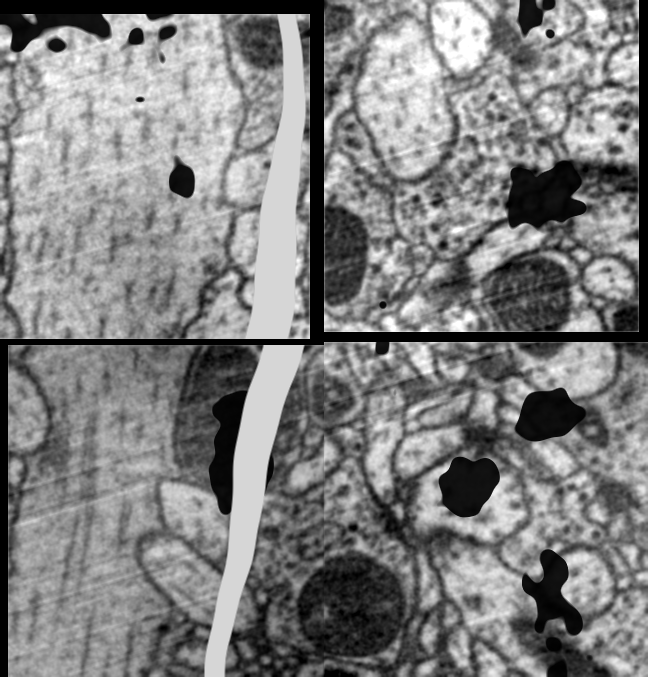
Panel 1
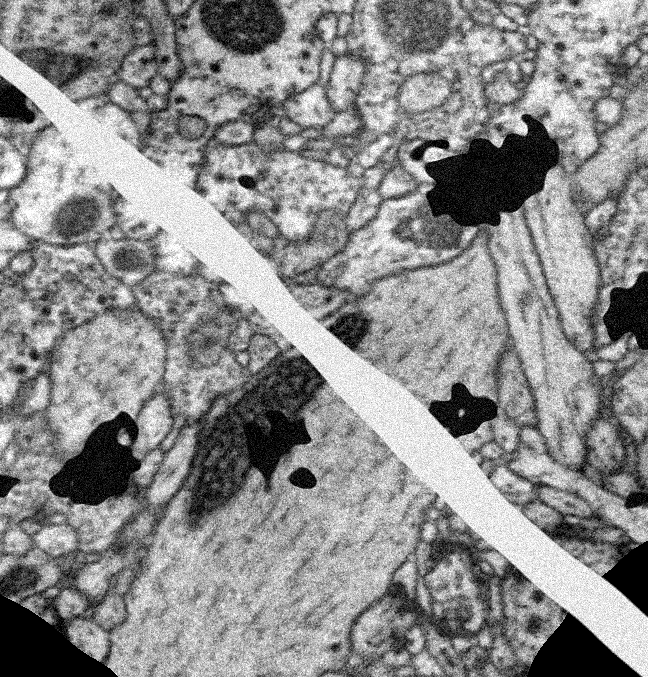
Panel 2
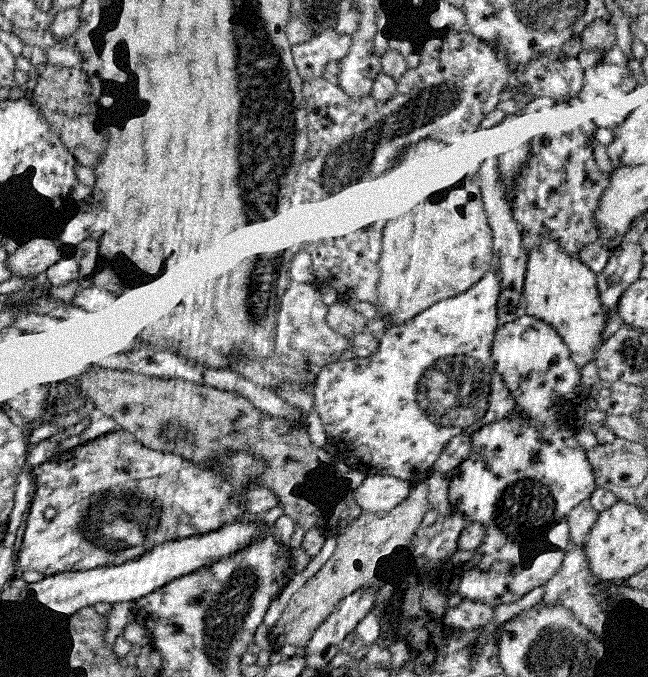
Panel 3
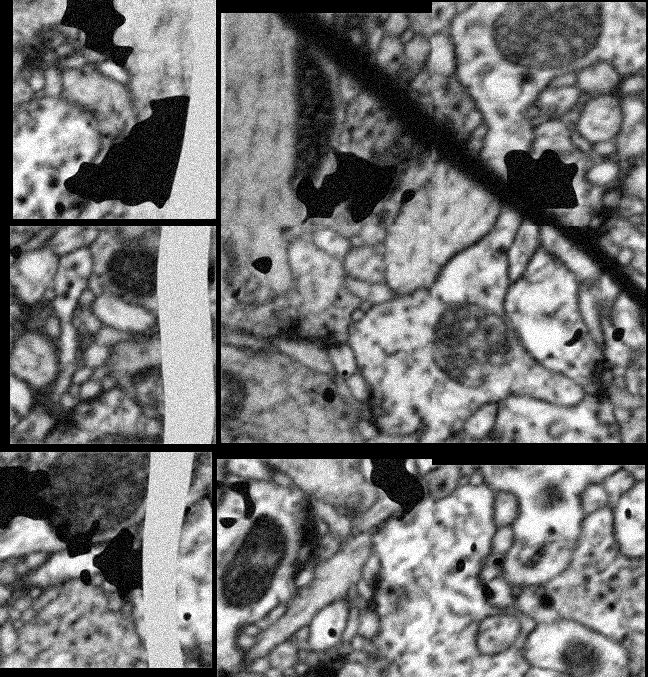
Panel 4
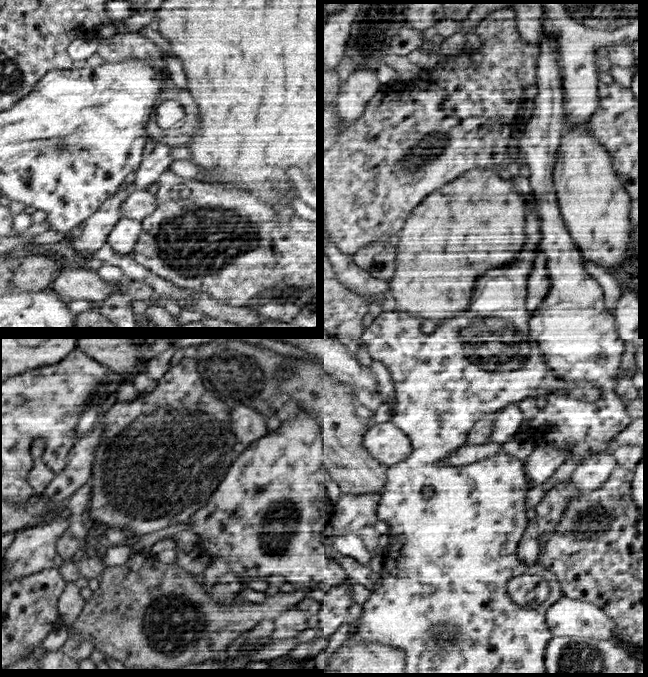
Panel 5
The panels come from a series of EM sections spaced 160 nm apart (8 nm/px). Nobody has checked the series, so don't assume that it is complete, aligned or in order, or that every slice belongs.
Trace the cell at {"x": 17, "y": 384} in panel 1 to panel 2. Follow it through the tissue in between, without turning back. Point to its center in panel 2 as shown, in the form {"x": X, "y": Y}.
{"x": 572, "y": 274}

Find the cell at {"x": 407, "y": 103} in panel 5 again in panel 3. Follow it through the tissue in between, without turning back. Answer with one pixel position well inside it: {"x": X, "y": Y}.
{"x": 442, "y": 101}

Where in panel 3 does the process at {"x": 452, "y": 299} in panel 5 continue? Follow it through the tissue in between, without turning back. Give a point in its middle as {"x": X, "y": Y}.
{"x": 439, "y": 245}

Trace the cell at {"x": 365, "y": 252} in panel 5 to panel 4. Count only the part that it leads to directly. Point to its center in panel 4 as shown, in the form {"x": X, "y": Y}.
{"x": 367, "y": 266}

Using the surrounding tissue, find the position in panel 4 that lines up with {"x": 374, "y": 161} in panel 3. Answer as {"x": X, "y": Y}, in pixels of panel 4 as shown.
{"x": 419, "y": 161}

